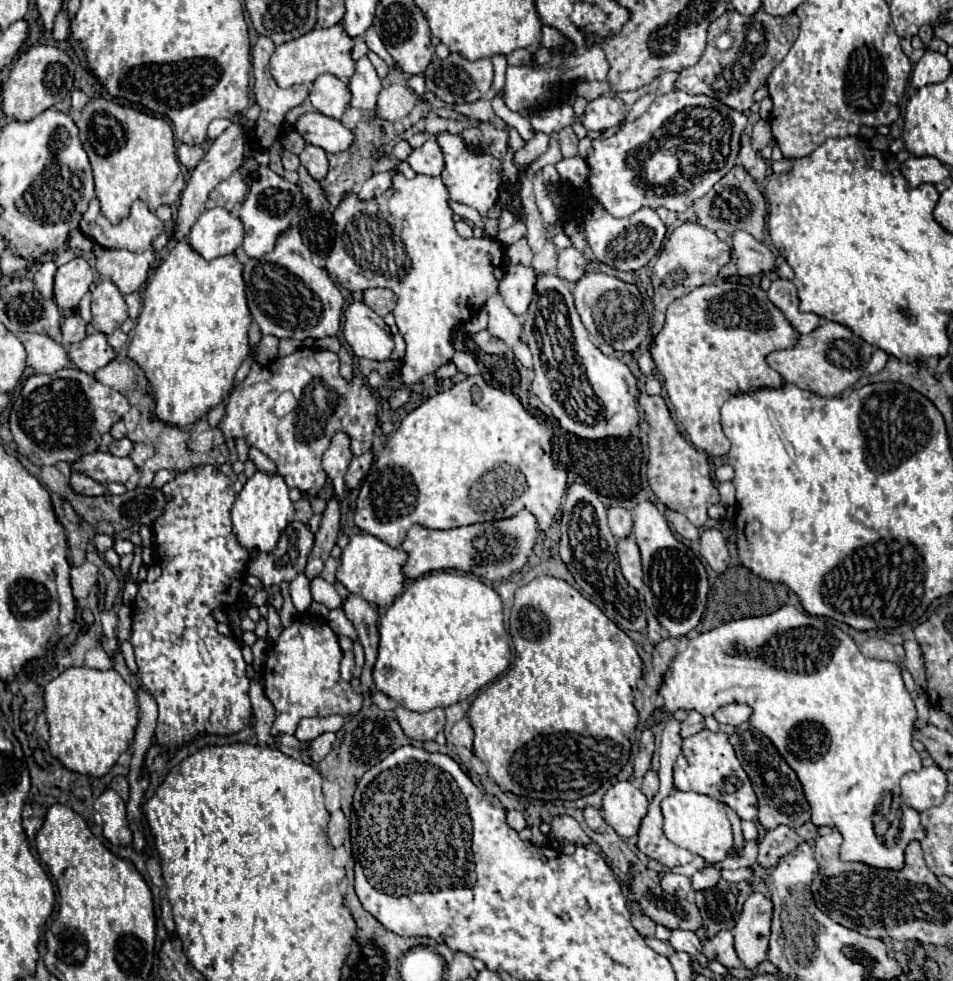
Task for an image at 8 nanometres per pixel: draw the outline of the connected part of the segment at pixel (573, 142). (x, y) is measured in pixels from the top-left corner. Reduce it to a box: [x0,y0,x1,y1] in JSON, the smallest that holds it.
[558,127,578,157]

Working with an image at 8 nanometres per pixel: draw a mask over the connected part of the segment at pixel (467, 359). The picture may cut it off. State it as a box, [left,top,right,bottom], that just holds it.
[452,352,481,375]

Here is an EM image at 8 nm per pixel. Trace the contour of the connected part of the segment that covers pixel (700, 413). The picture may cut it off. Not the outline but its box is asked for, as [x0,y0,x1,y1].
[652,281,798,457]

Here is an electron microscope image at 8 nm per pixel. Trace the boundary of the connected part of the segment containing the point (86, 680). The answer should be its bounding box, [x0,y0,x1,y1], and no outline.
[44,667,138,777]

